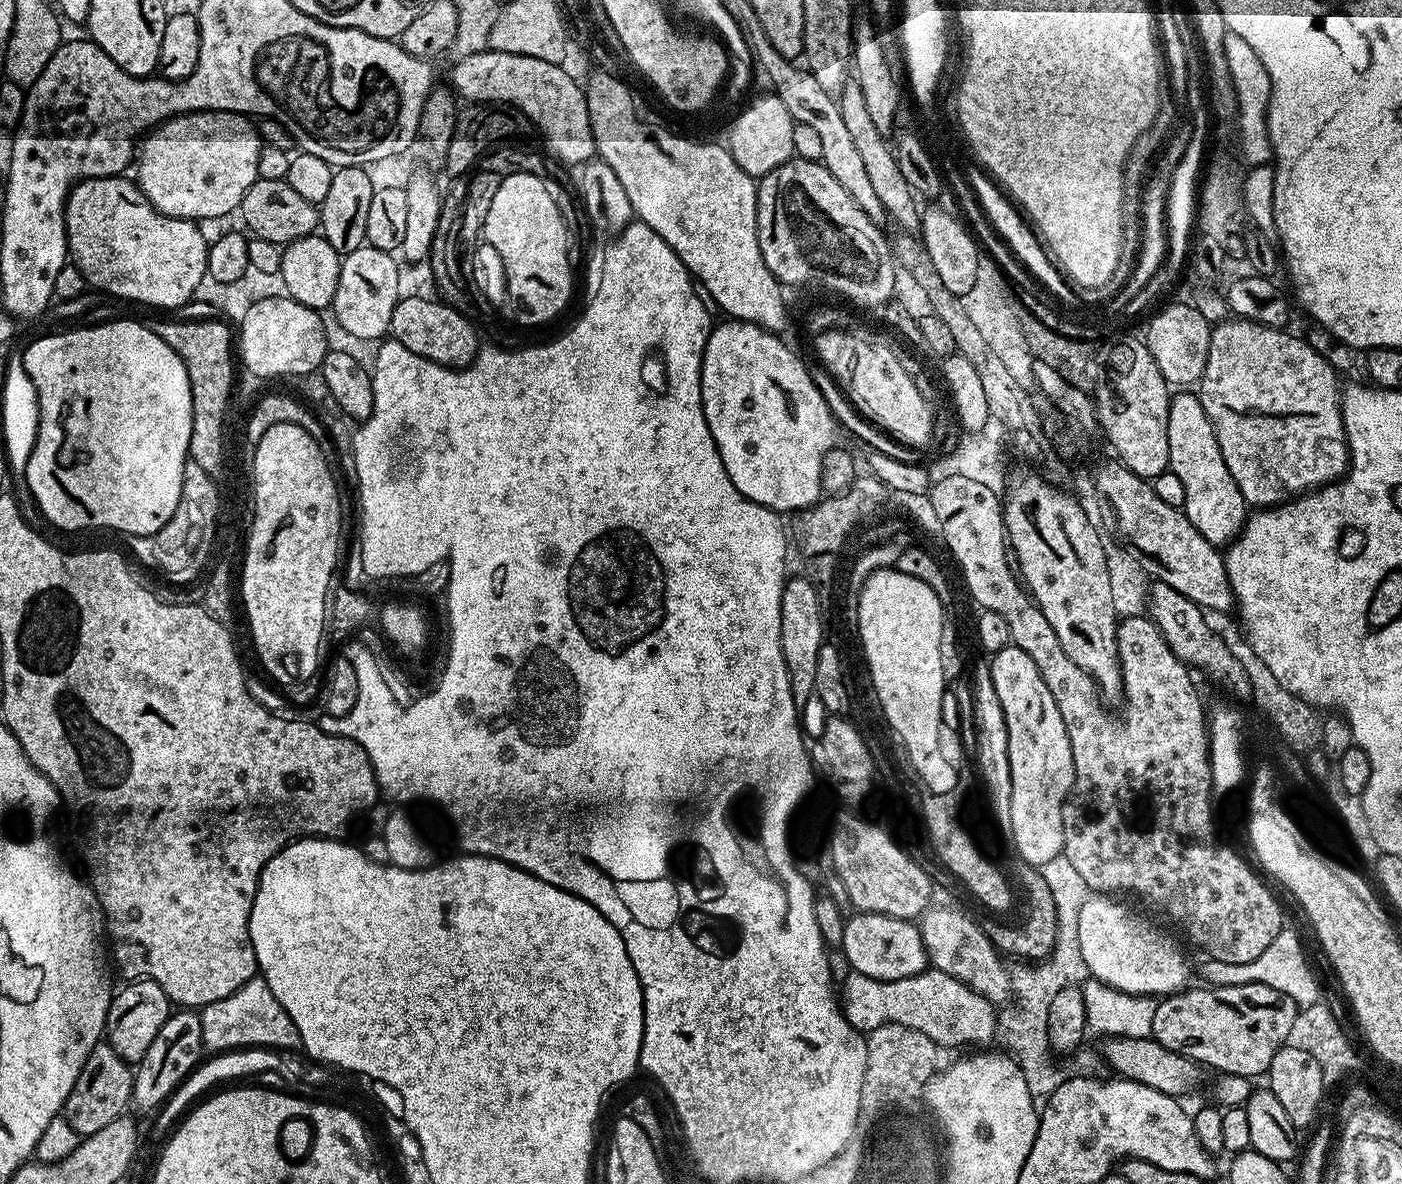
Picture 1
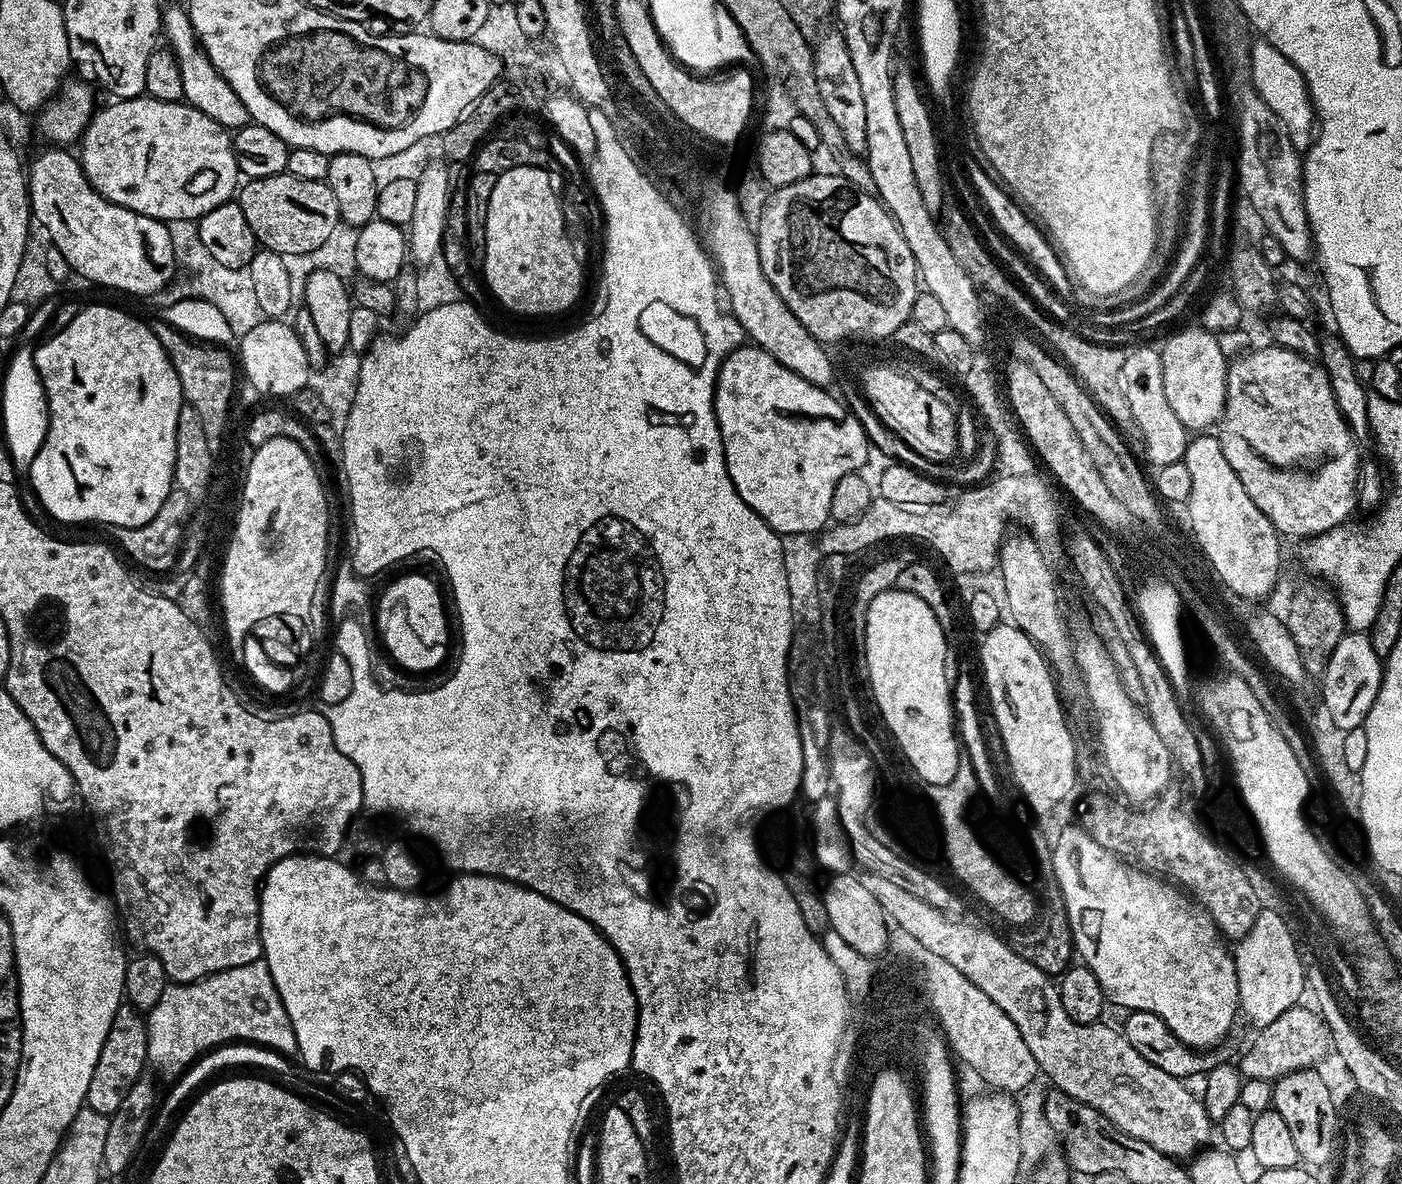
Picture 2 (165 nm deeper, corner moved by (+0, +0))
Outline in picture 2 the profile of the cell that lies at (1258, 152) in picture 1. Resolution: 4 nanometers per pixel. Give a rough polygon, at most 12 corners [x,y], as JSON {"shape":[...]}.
{"shape":[[1267,40],[1250,48],[1253,87],[1290,142],[1318,131],[1298,66]]}

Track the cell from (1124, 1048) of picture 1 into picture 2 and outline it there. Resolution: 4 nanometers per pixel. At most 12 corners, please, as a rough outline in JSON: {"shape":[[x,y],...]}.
{"shape":[[1311,1008],[1259,1029],[1238,1060],[1244,1080],[1277,1081],[1330,1052]]}

